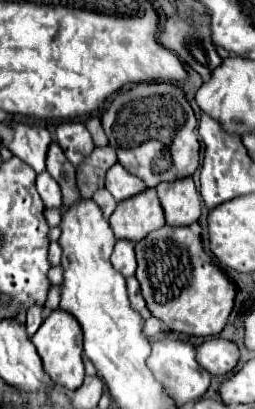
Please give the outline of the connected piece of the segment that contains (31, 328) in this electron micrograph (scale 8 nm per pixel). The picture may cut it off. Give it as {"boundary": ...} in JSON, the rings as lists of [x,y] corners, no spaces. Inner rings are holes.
{"boundary":[[[42,307],[28,309],[28,313],[26,313],[26,333],[28,333],[28,337],[32,337],[38,331],[42,321],[44,321],[44,309]]]}

